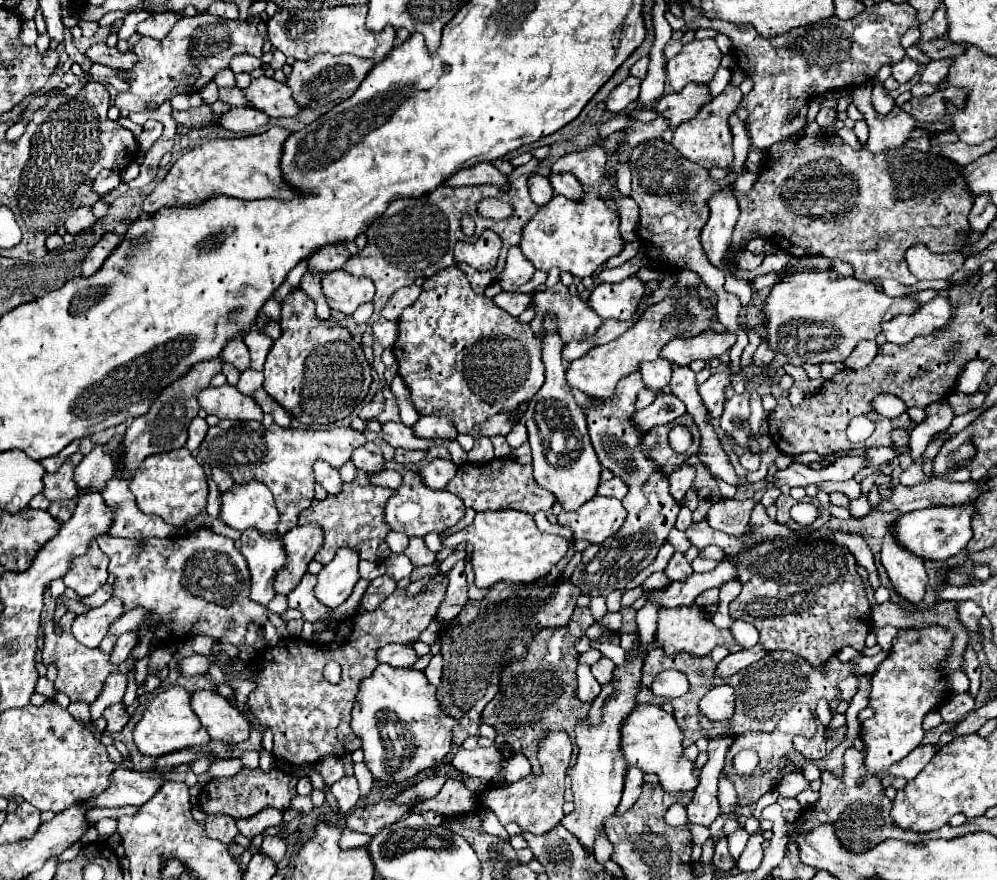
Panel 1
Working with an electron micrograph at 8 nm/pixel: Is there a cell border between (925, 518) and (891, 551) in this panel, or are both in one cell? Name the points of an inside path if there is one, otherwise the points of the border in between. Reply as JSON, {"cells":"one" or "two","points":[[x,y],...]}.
{"cells":"two","points":[[890,530],[900,547],[906,548],[910,553],[925,560]]}

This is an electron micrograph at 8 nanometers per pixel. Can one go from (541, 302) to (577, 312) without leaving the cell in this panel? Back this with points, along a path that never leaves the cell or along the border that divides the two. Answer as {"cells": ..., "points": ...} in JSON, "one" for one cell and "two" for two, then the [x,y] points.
{"cells":"one","points":[[572,314]]}

